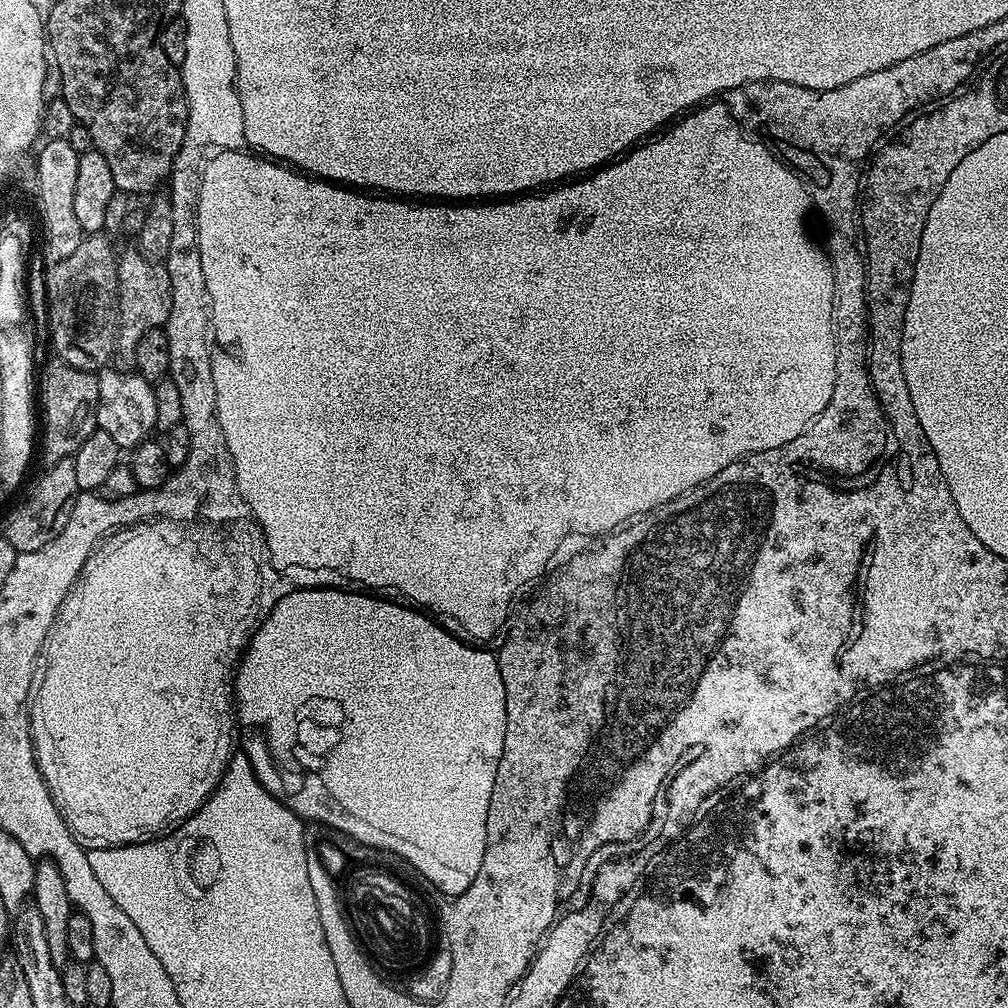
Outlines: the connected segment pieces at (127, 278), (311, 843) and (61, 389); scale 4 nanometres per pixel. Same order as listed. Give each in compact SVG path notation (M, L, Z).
M132 250L119 257L118 290L120 291L120 329L116 335L114 364L121 372L131 373L136 366L138 342L148 332L163 329L168 323L172 309L172 287L168 269L163 263L153 262L138 250Z
M309 823L305 827L304 837L309 857L316 856L320 872L324 872L324 876L328 876L328 884L332 884L332 896L336 896L336 912L340 912L340 920L344 920L344 928L348 928L348 936L352 936L352 944L356 944L356 952L360 952L360 960L368 964L368 972L372 972L372 976L376 976L376 980L380 980L388 992L396 992L396 996L404 996L404 1000L434 998L442 990L450 968L450 956L446 954L444 893L398 854L380 851L364 864L357 840L326 828L323 824Z
M52 358L38 372L38 416L42 421L42 452L45 465L76 455L78 446L98 431L98 379L93 373L78 370L66 361Z

